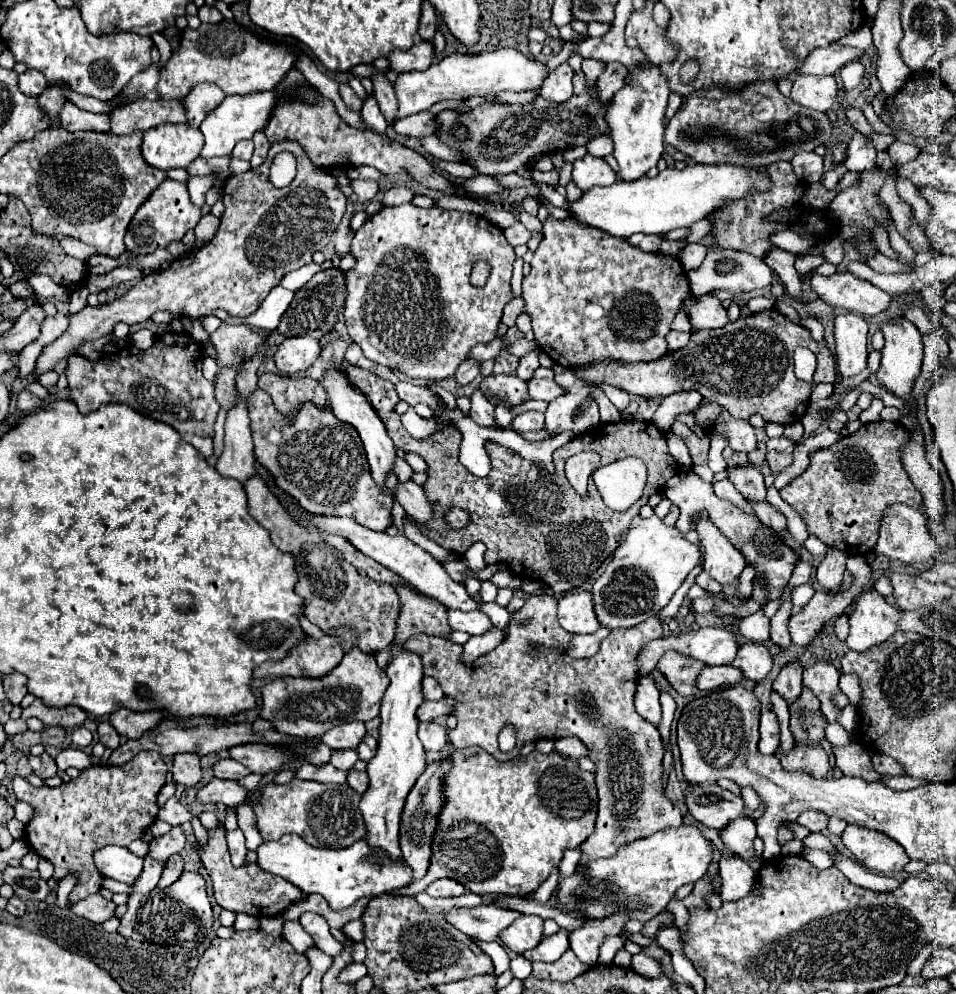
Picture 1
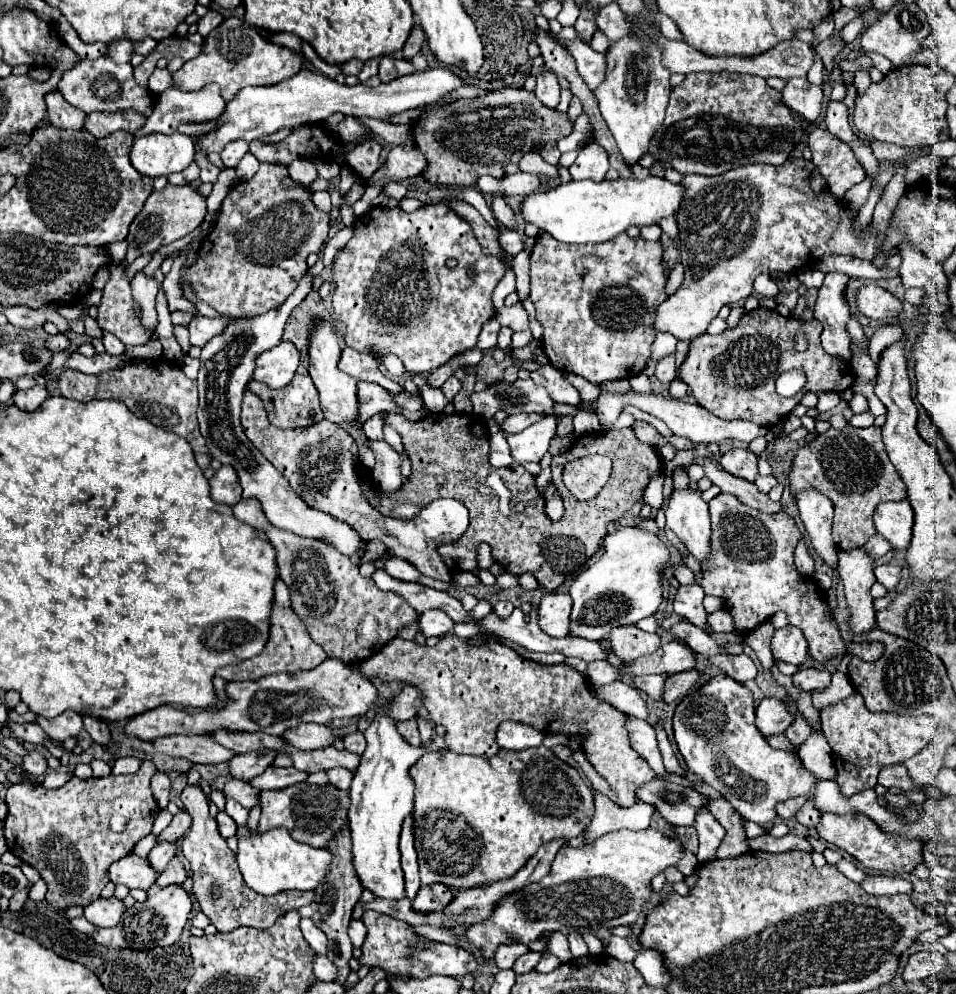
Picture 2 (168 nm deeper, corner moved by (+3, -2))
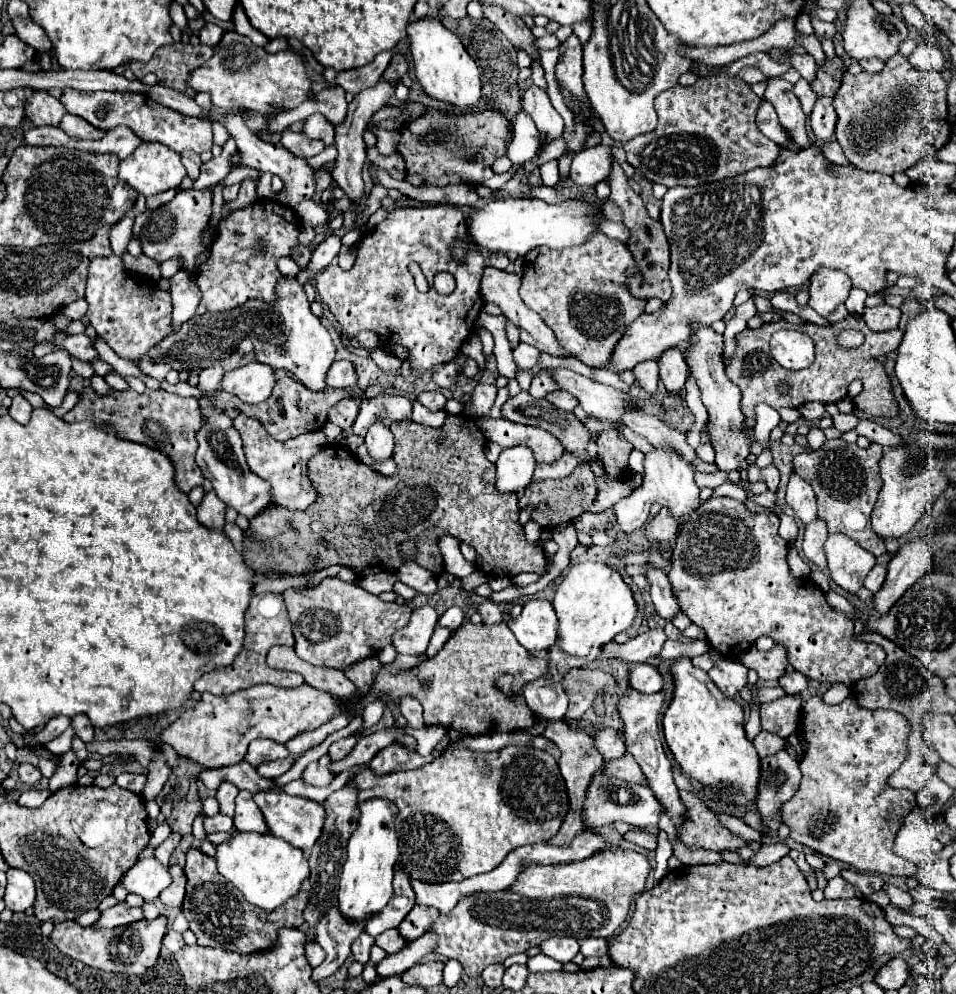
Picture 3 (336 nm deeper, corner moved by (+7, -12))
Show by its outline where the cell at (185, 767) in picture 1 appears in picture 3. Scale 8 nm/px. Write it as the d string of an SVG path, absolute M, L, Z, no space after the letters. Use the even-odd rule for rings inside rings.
M190 848L186 852L186 866L184 866L188 884L186 884L186 898L182 904L182 912L190 922L190 930L196 934L200 946L214 946L214 948L226 948L238 954L250 954L254 950L270 948L274 944L274 934L282 926L298 928L302 924L302 910L306 906L306 892L298 892L294 900L288 900L280 908L274 910L274 922L260 918L252 904L248 904L242 896L242 892L230 884L216 868L216 860L212 856L206 856L198 848Z

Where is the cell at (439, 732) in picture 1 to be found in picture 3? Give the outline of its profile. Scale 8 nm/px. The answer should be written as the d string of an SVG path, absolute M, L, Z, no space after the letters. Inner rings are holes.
M402 698L400 700L400 710L402 710L402 716L406 718L406 722L408 722L408 726L410 728L414 728L414 730L418 730L418 728L424 728L426 724L424 724L424 718L422 718L422 706L418 704L418 700L414 700L414 698Z

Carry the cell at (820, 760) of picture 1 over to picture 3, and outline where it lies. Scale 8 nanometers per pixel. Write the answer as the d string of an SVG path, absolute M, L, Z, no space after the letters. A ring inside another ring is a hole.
M760 730L760 734L754 738L754 746L756 746L758 754L762 758L766 758L766 756L774 756L776 752L780 752L784 748L784 740L780 736L774 736L770 732Z

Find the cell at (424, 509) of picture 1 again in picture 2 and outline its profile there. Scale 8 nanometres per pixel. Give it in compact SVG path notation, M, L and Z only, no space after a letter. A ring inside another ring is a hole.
M366 440L366 446L376 456L376 466L372 468L372 482L384 492L396 490L404 478L400 474L400 454L384 440Z

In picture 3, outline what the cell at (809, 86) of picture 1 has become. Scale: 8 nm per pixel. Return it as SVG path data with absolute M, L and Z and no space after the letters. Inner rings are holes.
M772 78L768 80L768 88L764 94L764 100L768 100L780 118L780 124L790 132L792 140L800 148L810 148L812 142L806 136L806 130L800 130L800 118L806 118L800 100L792 92L794 84L782 78Z

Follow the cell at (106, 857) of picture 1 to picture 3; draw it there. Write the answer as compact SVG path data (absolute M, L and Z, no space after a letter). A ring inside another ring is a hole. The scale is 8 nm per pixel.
M142 858L138 860L128 872L122 874L120 884L132 892L142 896L146 902L156 900L158 894L168 888L170 874L168 868L162 868L154 858Z

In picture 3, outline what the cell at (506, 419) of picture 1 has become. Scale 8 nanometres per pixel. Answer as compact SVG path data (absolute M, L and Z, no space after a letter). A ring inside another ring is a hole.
M528 446L504 448L496 460L496 486L500 492L522 492L534 474L536 460Z

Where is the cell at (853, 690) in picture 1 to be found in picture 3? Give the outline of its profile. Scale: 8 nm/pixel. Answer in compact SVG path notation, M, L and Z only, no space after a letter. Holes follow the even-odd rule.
M814 696L802 710L802 730L808 740L806 758L800 762L802 782L794 800L782 806L782 822L790 826L790 836L828 858L852 866L858 872L914 878L918 866L894 852L894 840L904 818L916 806L916 794L910 790L894 790L886 784L888 776L898 770L910 754L910 722L894 710L866 710L858 706L852 696L836 706L826 706L820 696Z

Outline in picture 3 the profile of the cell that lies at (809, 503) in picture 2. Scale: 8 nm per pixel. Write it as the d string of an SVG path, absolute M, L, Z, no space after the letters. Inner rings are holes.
M792 474L786 490L786 502L794 510L794 514L804 522L810 524L818 518L818 508L816 508L816 498L814 490L808 482L804 482L800 476Z

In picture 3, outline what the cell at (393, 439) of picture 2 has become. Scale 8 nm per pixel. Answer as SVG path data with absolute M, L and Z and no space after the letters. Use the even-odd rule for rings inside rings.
M384 394L384 396L376 396L376 398L364 398L352 432L358 436L366 436L368 428L376 420L382 420L388 426L392 422L402 422L412 414L412 406L414 406L414 402L406 396Z

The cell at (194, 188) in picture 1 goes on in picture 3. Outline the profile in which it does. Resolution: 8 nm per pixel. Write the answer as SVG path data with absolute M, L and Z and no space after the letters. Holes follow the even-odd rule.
M182 152L182 164L186 166L186 172L192 180L198 180L198 174L200 174L200 166L202 166L202 160L196 152Z

